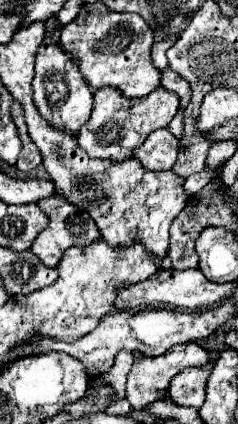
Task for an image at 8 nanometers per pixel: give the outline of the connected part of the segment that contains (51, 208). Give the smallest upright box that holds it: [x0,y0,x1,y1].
[30,197,100,267]

